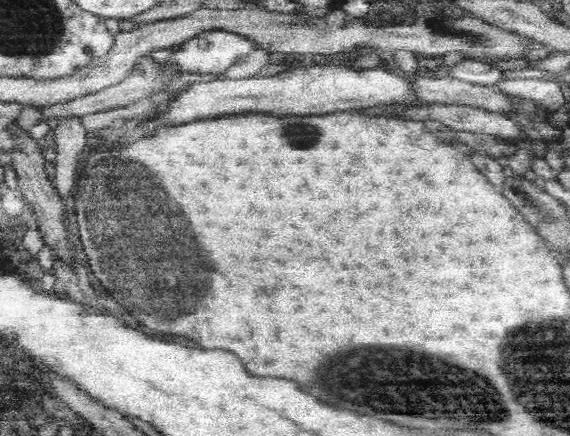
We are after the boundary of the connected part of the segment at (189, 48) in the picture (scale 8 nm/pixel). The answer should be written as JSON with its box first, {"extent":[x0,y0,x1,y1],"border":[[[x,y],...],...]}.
{"extent":[164,32,256,74],"border":[[[206,32],[202,35],[198,34],[195,38],[187,41],[181,46],[175,47],[173,50],[168,50],[164,53],[167,55],[167,59],[171,58],[171,61],[177,61],[181,69],[190,71],[197,74],[221,74],[236,62],[241,56],[248,54],[256,47],[254,43],[246,40],[246,38],[236,34],[228,32]]]}

